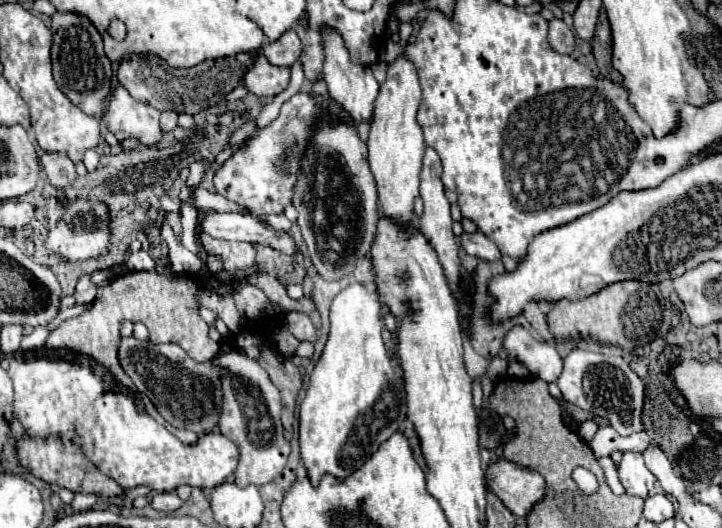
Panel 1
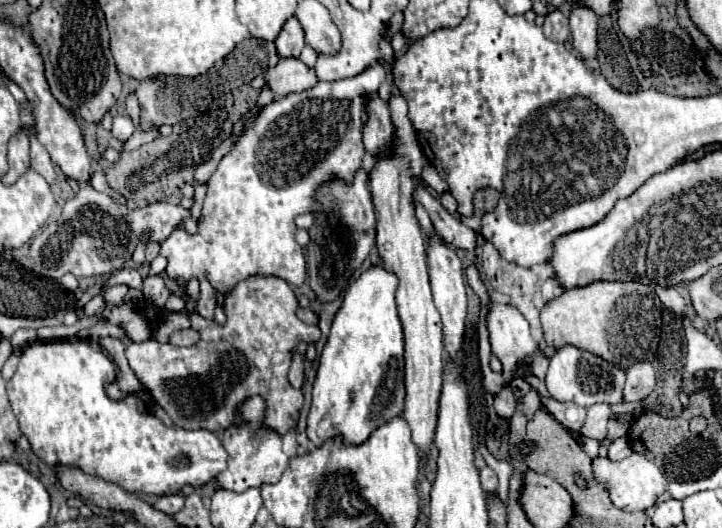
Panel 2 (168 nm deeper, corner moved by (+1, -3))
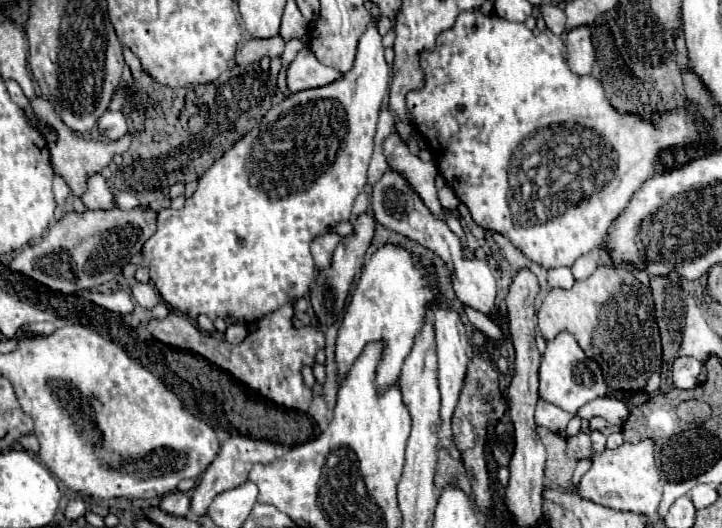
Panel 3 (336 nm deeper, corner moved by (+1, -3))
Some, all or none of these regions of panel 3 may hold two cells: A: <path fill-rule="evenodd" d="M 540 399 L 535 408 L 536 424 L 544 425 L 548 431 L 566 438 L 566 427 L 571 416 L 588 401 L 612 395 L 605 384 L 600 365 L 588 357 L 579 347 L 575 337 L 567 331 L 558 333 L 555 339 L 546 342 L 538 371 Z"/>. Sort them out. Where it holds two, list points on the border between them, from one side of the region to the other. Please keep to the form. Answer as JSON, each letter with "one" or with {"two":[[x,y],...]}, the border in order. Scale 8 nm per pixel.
{"A":{"two":[[540,399],[547,400],[572,414]]}}

